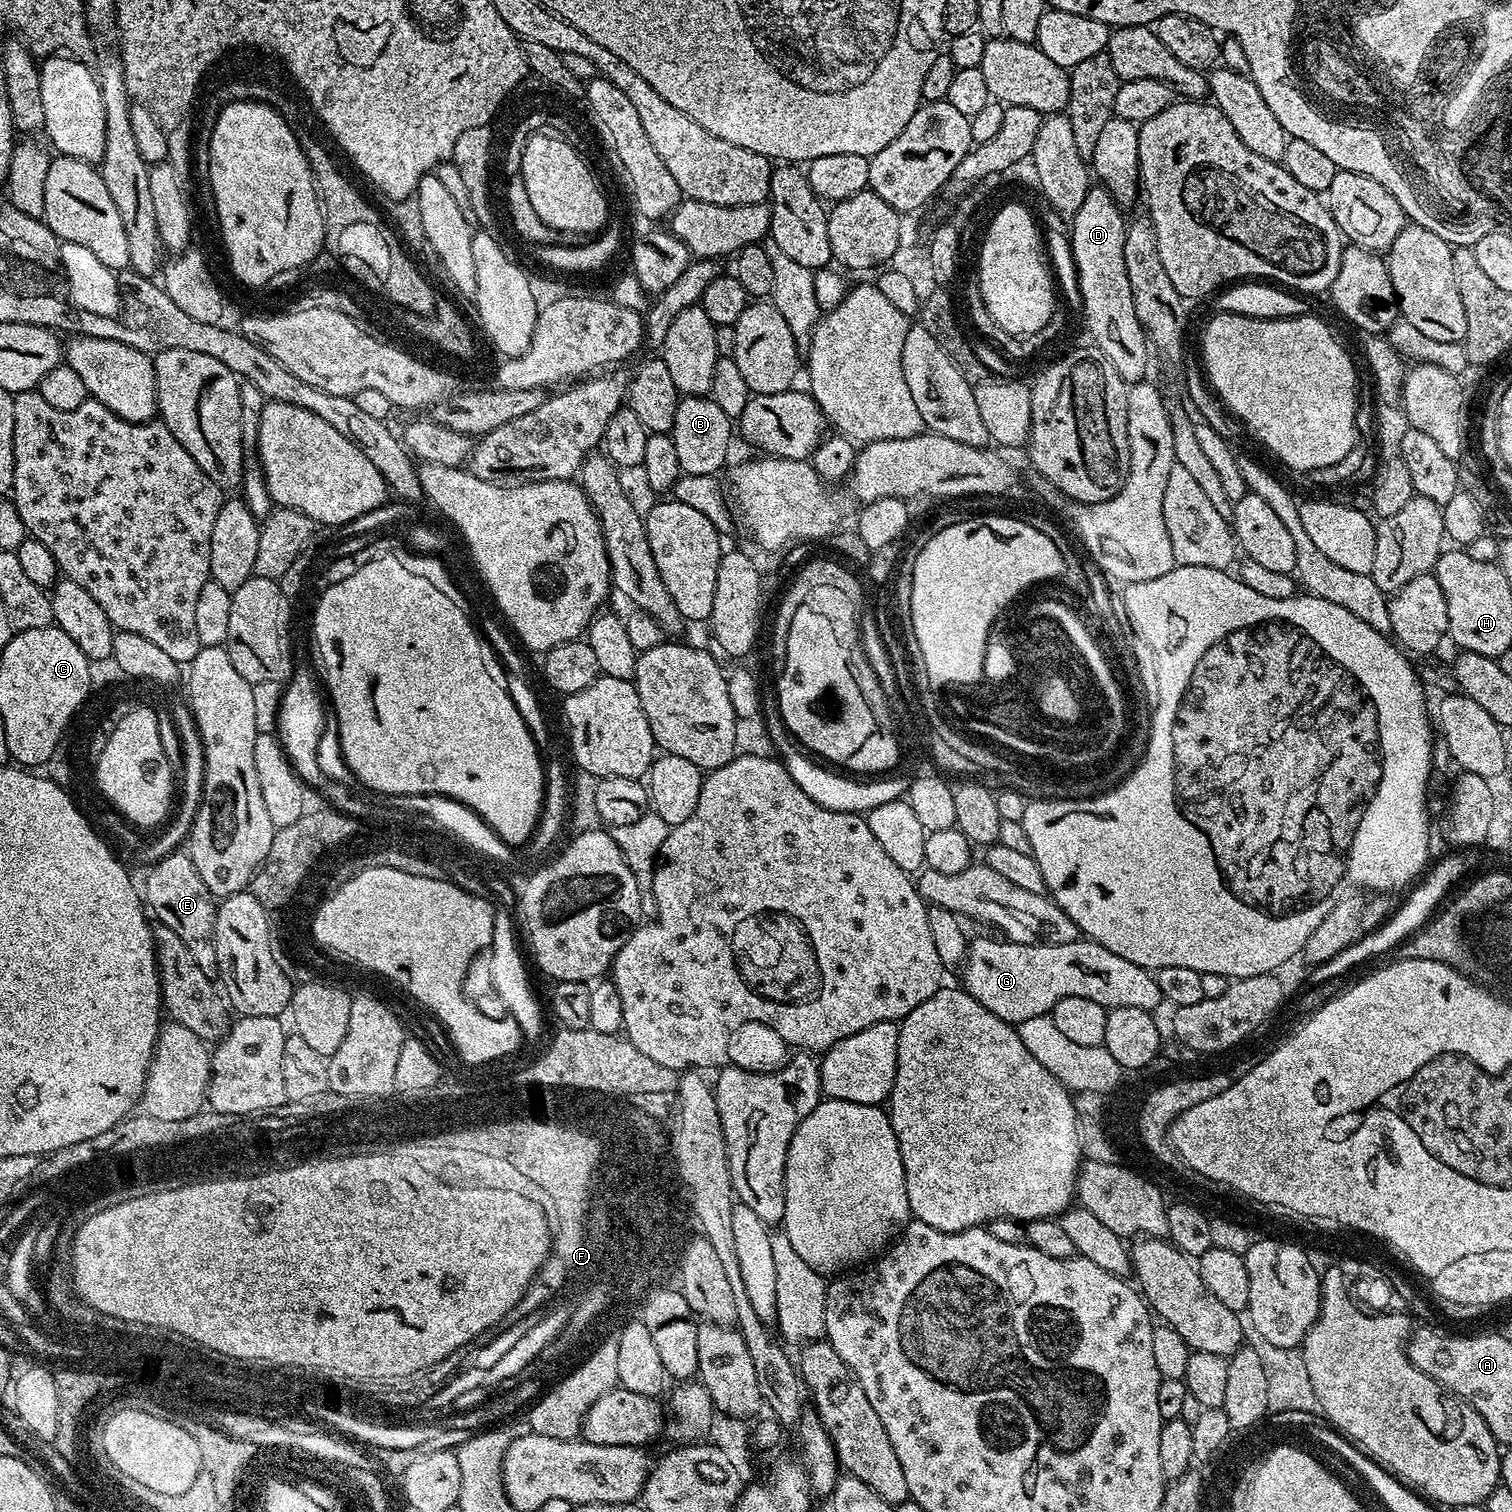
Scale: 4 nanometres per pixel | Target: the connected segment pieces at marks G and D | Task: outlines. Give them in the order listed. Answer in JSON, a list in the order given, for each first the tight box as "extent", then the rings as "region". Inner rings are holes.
[{"extent":[962,938,1162,1026],"region":[[[1077,938],[1065,944],[1024,944],[997,939],[973,939],[969,943],[962,965],[962,987],[986,1006],[990,1014],[1007,1024],[1019,1026],[1026,1018],[1049,1015],[1062,998],[1090,998],[1090,1002],[1098,1002],[1109,1010],[1134,1006],[1152,1012],[1162,1004],[1158,982],[1149,969],[1134,966],[1134,962],[1118,958],[1118,954],[1110,954],[1106,946],[1090,939]]]},{"extent":[1070,186,1150,386],"region":[[[1092,186],[1088,189],[1082,206],[1070,216],[1070,239],[1076,277],[1084,303],[1082,315],[1088,323],[1088,332],[1097,344],[1095,347],[1099,355],[1105,356],[1110,366],[1118,370],[1124,383],[1131,386],[1141,383],[1147,377],[1144,375],[1148,372],[1150,344],[1138,314],[1135,313],[1134,298],[1131,297],[1130,281],[1123,261],[1126,229],[1126,219],[1123,216],[1122,210],[1112,201],[1105,188]]]}]

